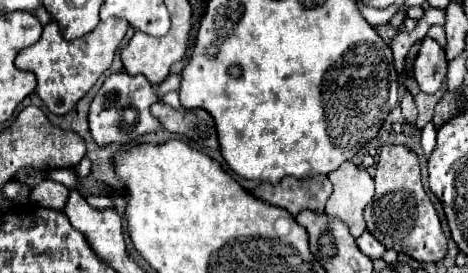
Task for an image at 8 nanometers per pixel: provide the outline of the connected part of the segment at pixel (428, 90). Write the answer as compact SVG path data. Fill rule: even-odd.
M426 36L420 44L418 56L414 60L414 78L424 94L434 94L442 86L446 78L448 62L444 58L444 50L436 40Z

